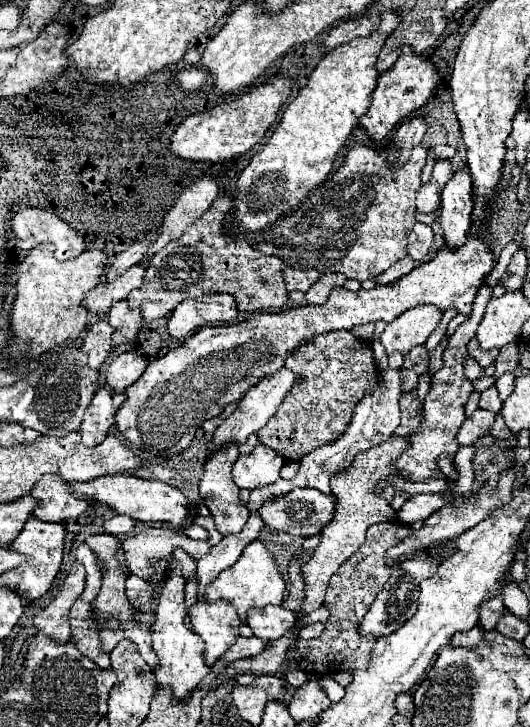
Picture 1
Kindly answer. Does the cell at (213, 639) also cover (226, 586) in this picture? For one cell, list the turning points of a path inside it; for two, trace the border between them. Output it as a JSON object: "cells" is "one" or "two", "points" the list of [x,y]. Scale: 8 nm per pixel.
{"cells":"two","points":[[204,601],[209,602],[210,604],[213,604],[217,601],[229,602],[229,605],[236,607],[241,623]]}

